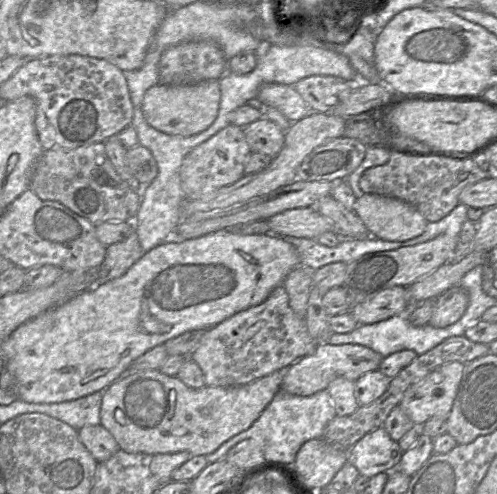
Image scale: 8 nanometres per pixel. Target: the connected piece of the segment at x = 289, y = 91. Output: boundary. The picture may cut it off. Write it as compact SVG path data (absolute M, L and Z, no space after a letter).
M264 85L258 98L266 105L278 109L291 123L295 123L310 113L310 107L292 85Z

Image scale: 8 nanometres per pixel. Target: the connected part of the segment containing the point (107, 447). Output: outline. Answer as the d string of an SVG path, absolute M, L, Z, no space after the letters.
M85 425L78 431L78 437L97 462L107 461L119 449L112 434L99 425Z

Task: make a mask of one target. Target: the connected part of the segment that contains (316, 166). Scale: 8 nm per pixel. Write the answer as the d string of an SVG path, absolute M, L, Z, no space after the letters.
M338 137L316 147L302 161L296 181L345 180L363 161L366 144L358 139Z

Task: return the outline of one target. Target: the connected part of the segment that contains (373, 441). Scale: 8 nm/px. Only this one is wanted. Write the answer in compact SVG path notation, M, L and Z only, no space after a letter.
M380 426L358 440L347 451L347 462L368 478L397 469L403 451Z

